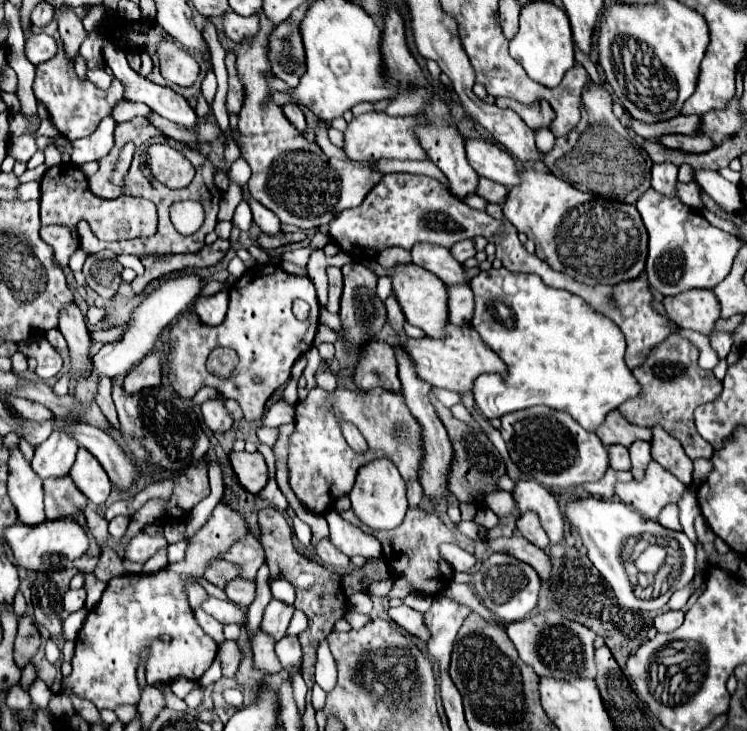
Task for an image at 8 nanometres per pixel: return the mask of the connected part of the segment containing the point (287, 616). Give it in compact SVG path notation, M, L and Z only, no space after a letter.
M272 599L268 603L268 607L266 607L266 611L264 611L264 619L262 619L260 629L266 635L274 637L274 641L280 641L286 635L286 629L288 629L288 623L292 619L292 613L294 613L294 607Z

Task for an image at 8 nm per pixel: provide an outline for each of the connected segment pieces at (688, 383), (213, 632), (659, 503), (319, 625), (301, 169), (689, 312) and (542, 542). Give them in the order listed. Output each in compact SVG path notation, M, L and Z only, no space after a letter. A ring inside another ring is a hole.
M678 333L670 335L662 345L652 349L644 365L632 371L638 383L642 385L642 393L636 399L628 399L620 407L620 411L630 423L636 423L640 427L660 425L668 435L676 437L682 443L690 459L698 459L698 457L710 459L714 449L696 431L694 409L698 405L714 401L722 391L722 383L714 377L712 371L706 371L698 365L698 355L700 355L698 347L692 345L686 337ZM658 375L666 375L666 377L658 377Z
M201 608L195 609L194 614L203 631L220 646L224 641L223 625Z
M650 461L646 477L642 481L618 483L616 495L622 503L630 505L642 517L658 521L660 511L670 503L678 503L684 489L686 485L680 483L672 473L664 471L656 461Z
M266 507L258 513L258 523L262 529L262 547L266 551L266 563L270 567L270 573L280 573L280 577L284 577L286 581L290 581L296 589L296 601L294 607L304 611L308 617L308 629L298 635L300 643L302 643L302 651L304 651L304 665L302 665L302 677L308 685L308 689L312 689L314 685L314 663L316 663L316 649L322 643L322 639L326 639L326 635L334 629L334 623L338 619L344 619L346 611L348 611L348 601L342 593L336 591L336 583L340 583L338 579L332 579L332 575L338 575L332 569L326 569L322 565L318 565L316 561L306 559L304 555L300 555L294 545L292 545L292 527L286 521L286 517L276 511L274 507Z
M264 11L260 15L260 31L254 37L244 39L234 47L238 55L238 73L242 77L246 99L240 111L238 143L240 157L252 167L252 177L248 181L250 195L274 211L284 225L312 229L328 225L338 213L348 207L358 207L368 191L380 181L380 173L374 171L374 163L360 161L338 161L324 155L324 151L306 141L306 137L294 129L292 123L282 113L282 107L268 99L272 91L264 73L270 73L270 61L266 57L268 51L268 35L274 25L266 19Z
M690 289L676 297L664 297L664 309L666 315L682 329L692 329L702 335L710 335L714 329L714 323L720 319L720 303L716 303L716 295L712 289Z
M532 511L524 513L524 515L518 519L518 531L520 531L520 533L522 533L530 543L534 543L536 547L546 549L546 547L550 545L546 531L542 529L538 517L536 517Z

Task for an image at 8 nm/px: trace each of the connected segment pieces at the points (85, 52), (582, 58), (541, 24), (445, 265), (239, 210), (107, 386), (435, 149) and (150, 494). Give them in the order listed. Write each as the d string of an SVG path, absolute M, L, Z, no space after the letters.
M84 39L84 43L80 45L80 53L86 59L88 67L102 65L102 43L104 39Z
M576 45L575 61L581 64L586 69L592 81L594 81L598 85L603 86L604 82L599 76L596 65L591 61L590 57L583 53Z
M534 1L520 11L520 31L510 41L510 55L524 67L528 77L544 87L558 87L564 73L574 67L574 41L568 15L554 3Z
M416 245L412 251L412 261L434 275L438 275L446 285L468 285L466 271L462 263L456 263L446 247L438 245Z
M239 203L238 207L236 207L236 213L234 213L232 223L238 225L240 231L248 231L251 228L253 218L249 205L246 205L246 203Z
M102 379L100 391L98 391L98 397L96 397L96 403L98 403L98 407L102 409L102 413L106 415L106 419L108 419L116 429L120 429L120 425L118 425L118 415L116 415L114 403L112 403L112 381L110 381L110 379Z
M434 93L434 101L432 105L426 109L424 117L428 119L426 125L422 125L416 133L418 133L418 139L422 143L422 147L426 149L428 157L438 165L438 169L446 175L448 179L448 187L452 191L452 195L456 195L458 199L464 199L468 195L474 195L476 193L476 187L478 187L478 175L476 171L472 171L468 159L466 159L466 151L464 151L464 137L460 135L460 131L456 129L450 113L448 113L448 105L444 103L444 99L440 95Z
M166 480L162 483L151 483L135 495L130 506L134 511L138 511L146 501L152 498L168 499L172 494L173 486L174 484L171 480Z

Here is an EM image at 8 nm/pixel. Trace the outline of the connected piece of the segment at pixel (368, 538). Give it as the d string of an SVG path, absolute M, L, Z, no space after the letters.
M328 511L326 521L330 525L330 539L332 539L332 543L342 553L346 553L348 557L352 557L352 555L362 555L366 559L380 557L382 547L380 547L380 541L374 535L368 535L360 527L348 523L336 511Z

